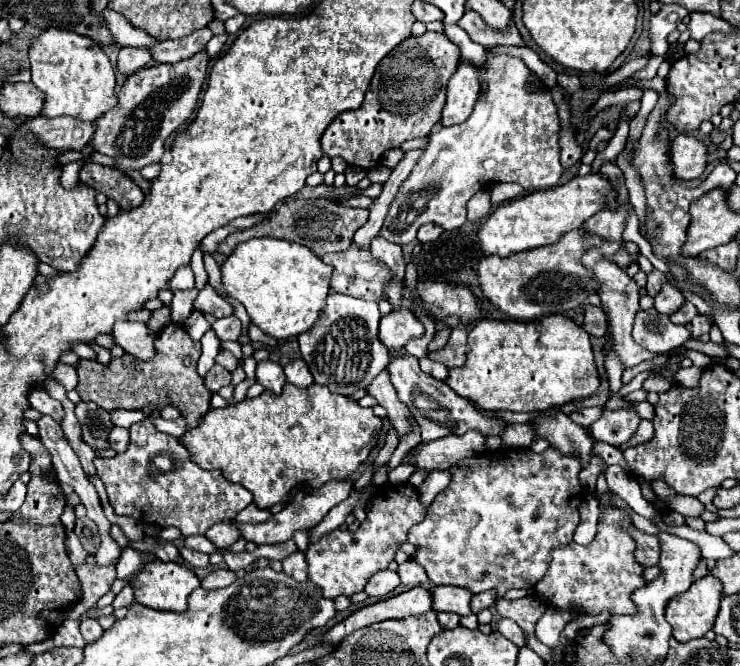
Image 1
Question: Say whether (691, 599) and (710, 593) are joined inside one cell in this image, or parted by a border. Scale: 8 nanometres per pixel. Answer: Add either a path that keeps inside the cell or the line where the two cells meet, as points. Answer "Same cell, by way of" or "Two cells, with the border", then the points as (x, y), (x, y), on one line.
Same cell, by way of (699, 604)

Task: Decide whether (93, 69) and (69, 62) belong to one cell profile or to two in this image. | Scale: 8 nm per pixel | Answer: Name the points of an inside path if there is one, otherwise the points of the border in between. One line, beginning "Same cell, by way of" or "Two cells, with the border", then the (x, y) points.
Same cell, by way of (87, 63)

